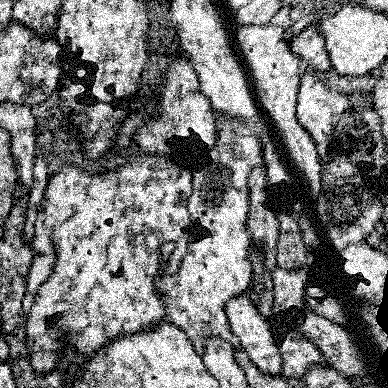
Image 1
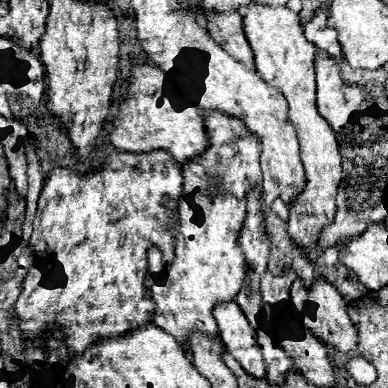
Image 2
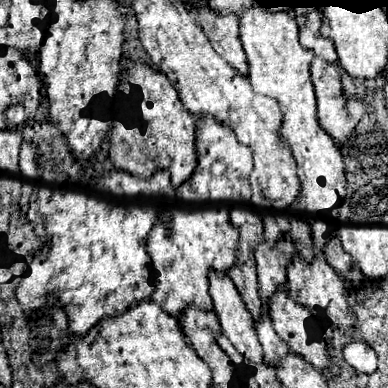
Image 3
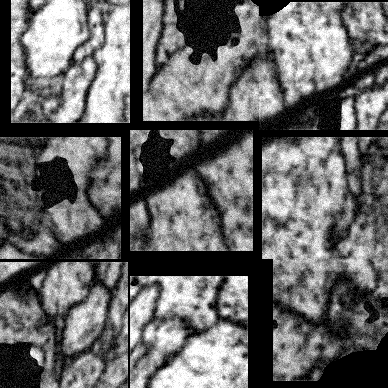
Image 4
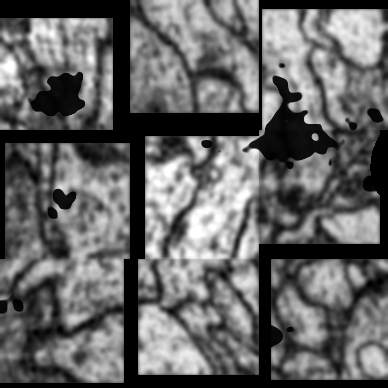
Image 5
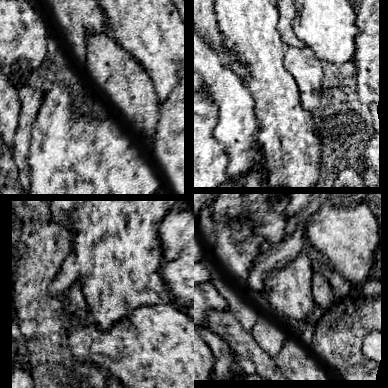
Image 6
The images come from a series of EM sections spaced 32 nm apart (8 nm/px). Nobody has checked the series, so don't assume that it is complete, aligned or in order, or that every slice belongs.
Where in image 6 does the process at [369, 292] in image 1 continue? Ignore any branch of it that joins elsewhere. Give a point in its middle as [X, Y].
[352, 238]

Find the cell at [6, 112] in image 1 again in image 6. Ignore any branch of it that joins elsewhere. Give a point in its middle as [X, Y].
[5, 110]

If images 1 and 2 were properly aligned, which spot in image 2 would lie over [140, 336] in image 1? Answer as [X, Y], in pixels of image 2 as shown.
[129, 342]

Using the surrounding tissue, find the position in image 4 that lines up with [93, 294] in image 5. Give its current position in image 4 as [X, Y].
[294, 279]

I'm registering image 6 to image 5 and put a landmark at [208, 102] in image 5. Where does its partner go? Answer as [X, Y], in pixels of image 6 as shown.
[172, 138]

